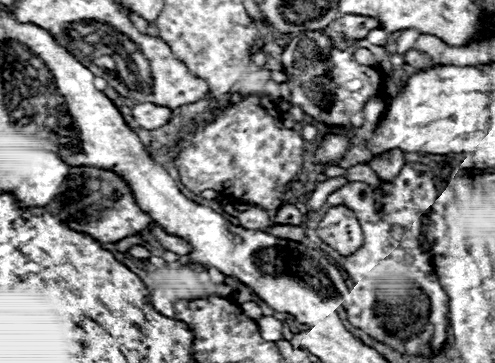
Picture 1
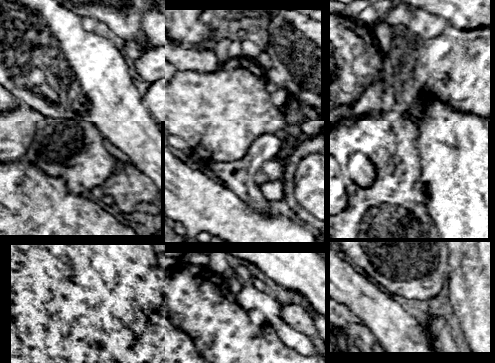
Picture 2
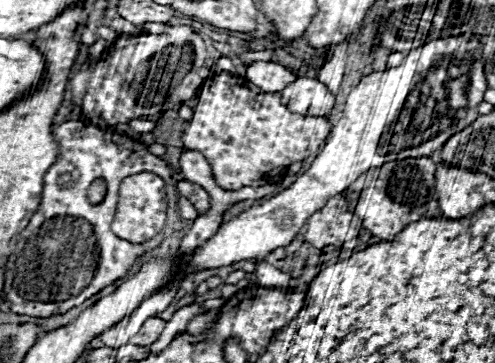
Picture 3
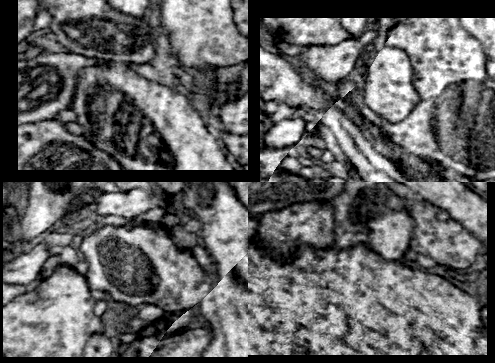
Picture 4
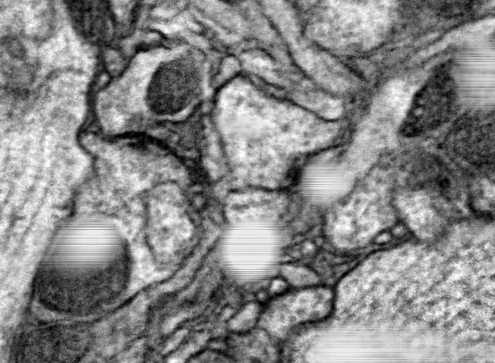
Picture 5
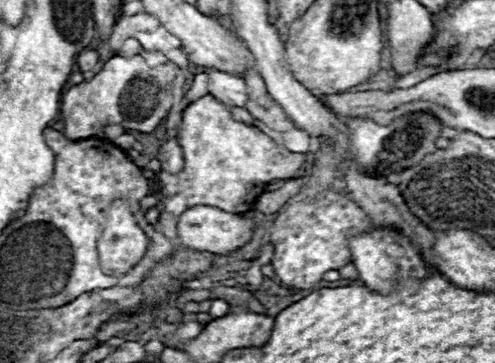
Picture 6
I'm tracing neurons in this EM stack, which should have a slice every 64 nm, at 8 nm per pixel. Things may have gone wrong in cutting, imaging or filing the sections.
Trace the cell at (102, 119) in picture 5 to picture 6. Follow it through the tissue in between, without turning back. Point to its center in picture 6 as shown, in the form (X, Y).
(126, 93)

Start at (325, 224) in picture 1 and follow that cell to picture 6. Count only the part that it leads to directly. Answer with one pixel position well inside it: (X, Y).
(123, 245)

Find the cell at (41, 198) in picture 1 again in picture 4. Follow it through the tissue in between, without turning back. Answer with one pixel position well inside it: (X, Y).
(312, 224)

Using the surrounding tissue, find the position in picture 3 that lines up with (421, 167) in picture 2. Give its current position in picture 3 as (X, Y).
(40, 181)

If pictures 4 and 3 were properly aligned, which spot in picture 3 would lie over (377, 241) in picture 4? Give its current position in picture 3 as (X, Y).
(400, 221)

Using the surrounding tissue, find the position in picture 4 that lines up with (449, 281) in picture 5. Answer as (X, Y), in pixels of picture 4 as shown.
(364, 313)

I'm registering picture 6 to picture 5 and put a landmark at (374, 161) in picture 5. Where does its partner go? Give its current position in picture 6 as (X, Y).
(332, 198)

